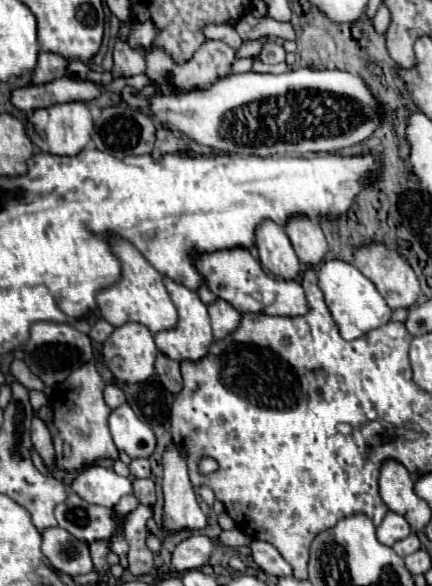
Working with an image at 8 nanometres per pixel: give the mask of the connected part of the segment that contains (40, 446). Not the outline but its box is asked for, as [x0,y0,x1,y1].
[31,417,55,469]

